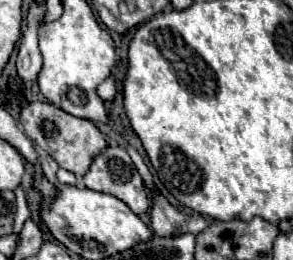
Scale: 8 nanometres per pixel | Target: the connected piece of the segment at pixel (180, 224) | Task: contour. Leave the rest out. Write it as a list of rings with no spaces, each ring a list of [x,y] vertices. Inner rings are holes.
[[[155,194],[151,200],[151,228],[159,238],[171,238],[175,234],[199,234],[209,226],[209,218],[201,214],[183,214],[173,208],[163,194]]]

